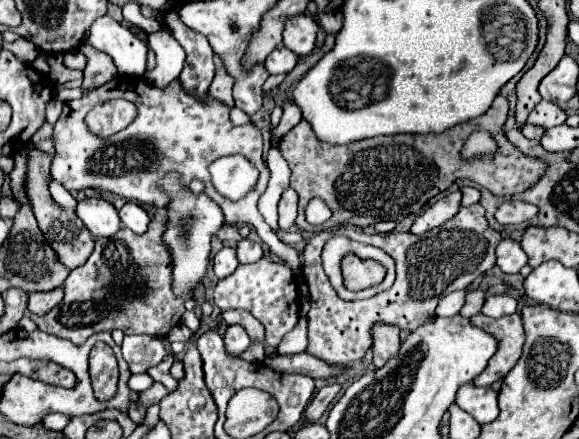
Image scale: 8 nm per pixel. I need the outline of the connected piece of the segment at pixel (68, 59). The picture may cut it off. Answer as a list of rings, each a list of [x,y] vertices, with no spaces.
[[[79,50],[65,54],[65,66],[73,68],[73,70],[83,70],[85,64],[87,64],[87,58],[85,58],[85,54],[79,52]]]

